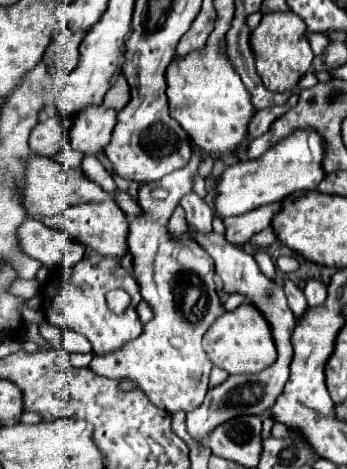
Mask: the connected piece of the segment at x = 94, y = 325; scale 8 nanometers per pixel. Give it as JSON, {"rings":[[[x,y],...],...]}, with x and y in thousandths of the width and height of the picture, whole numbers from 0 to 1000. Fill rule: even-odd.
{"rings":[[[274,537],[245,542],[245,550],[233,559],[222,559],[216,567],[205,567],[187,580],[182,601],[141,601],[135,614],[130,614],[130,635],[124,635],[130,682],[141,691],[170,695],[176,704],[210,704],[210,708],[239,712],[268,733],[274,755],[308,755],[314,746],[354,738],[354,729],[389,721],[389,712],[401,712],[401,704],[412,704],[412,691],[401,687],[395,665],[389,665],[389,652],[406,644],[401,610],[395,610],[383,584],[366,580],[320,546],[291,546]],[[331,614],[349,614],[349,618],[372,623],[372,631],[378,631],[378,648],[354,670],[326,670],[308,657],[303,627]]]}

